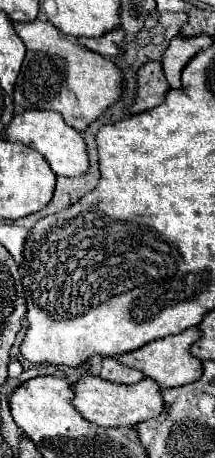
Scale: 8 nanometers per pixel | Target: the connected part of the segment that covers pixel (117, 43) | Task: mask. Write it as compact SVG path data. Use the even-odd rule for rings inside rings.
M113 29L101 37L93 37L93 39L85 39L85 37L79 37L77 39L83 47L103 55L103 57L111 57L111 55L119 55L121 51L121 43L123 43L123 31L121 29Z

